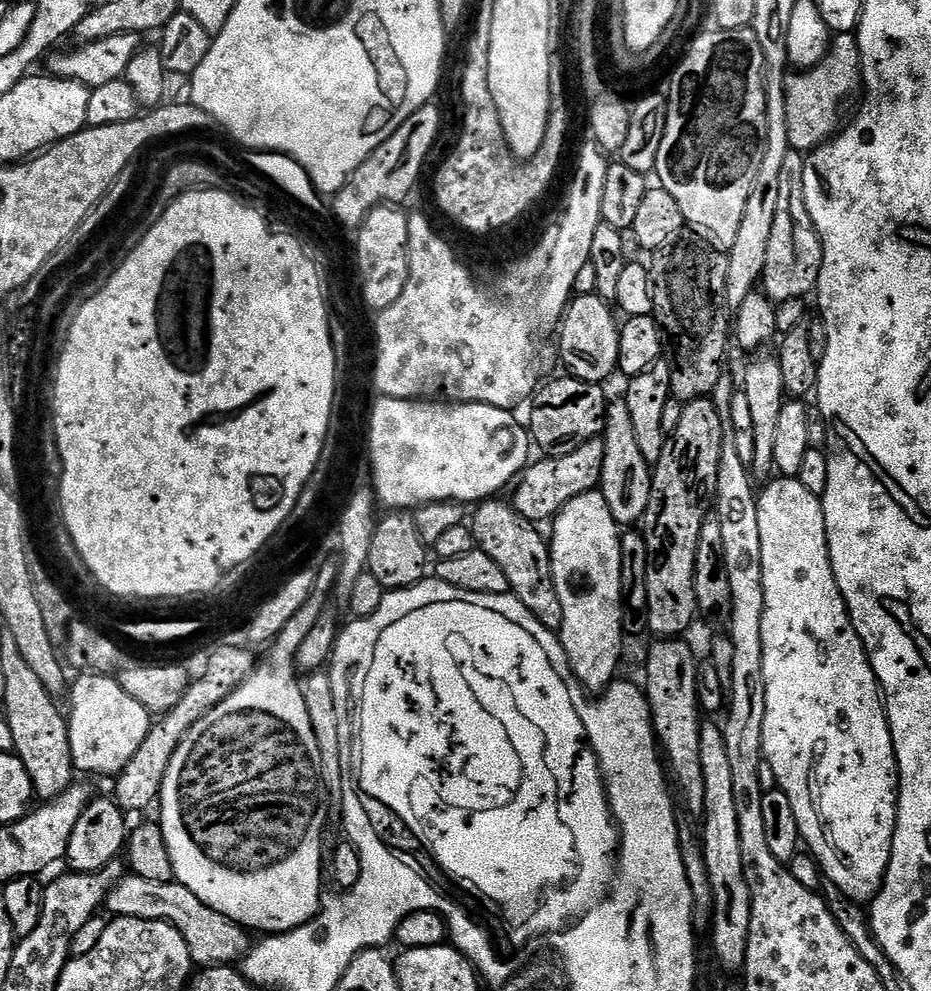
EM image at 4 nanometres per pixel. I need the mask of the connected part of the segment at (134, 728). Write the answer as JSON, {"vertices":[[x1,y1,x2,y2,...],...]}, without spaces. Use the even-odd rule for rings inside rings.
{"vertices":[[80,674,70,688,72,713,67,713,72,762,77,773,93,772,96,776,115,777,134,758,146,734,152,728,153,717,126,690,119,679,108,674]]}

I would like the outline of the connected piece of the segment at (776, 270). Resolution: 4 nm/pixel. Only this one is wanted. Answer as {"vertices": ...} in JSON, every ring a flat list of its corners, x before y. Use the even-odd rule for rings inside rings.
{"vertices":[[791,150,782,162,778,214,774,214,774,230,770,230,770,247,766,249,766,266,760,275,762,291,773,304,807,297,815,289,818,274,822,270,822,246,812,225,810,210,806,210,806,198,802,190,804,156]]}

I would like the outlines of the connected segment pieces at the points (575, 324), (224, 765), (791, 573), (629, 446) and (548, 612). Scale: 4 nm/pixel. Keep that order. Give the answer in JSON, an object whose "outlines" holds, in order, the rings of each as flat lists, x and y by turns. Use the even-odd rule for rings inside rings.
{"outlines":[[[595,294,576,296,564,309,564,318,558,329,558,356,563,367,565,364,575,379,603,385,604,380,611,378,612,372,614,376,620,362,620,324,615,315,617,316,617,313,613,305]],[[332,563,332,564,328,564,328,565,326,565,326,566,325,566,325,568,324,568,324,569,322,569,322,570,321,570,321,569,319,569,319,571,317,571,317,572,316,572,316,589,314,589,314,590,313,590,313,592,312,592,312,593,311,593,311,594,310,594,310,598,309,598,309,599,308,599,308,601,307,601,307,602,306,602,306,606,302,606,302,610,298,610,298,614,294,614,294,618,290,618,290,622,286,622,286,626,285,626,285,627,284,627,284,629,282,629,282,630,281,630,281,632,279,632,279,633,278,633,278,634,277,634,277,635,276,635,276,639,275,639,275,640,273,640,273,641,272,641,272,643,271,643,271,644,269,644,269,645,267,645,267,648,266,648,266,651,265,651,265,652,268,652,268,653,266,653,266,654,265,654,265,656,262,656,262,659,261,659,261,660,260,660,260,661,259,661,259,663,257,663,257,665,256,665,256,669,255,669,255,670,254,670,254,671,253,671,253,672,252,672,252,673,250,673,250,675,249,675,249,676,248,676,248,678,247,678,247,680,246,680,246,682,245,682,245,683,244,683,244,684,243,684,243,685,242,685,242,686,238,686,238,690,237,690,237,691,236,691,236,692,235,692,235,693,234,693,234,694,230,694,230,698,226,698,226,699,225,699,225,700,223,700,223,701,222,701,222,702,221,702,221,704,219,704,219,705,218,705,218,706,214,706,214,710,210,710,210,714,206,714,206,715,205,715,205,716,204,716,204,717,202,717,202,719,200,719,200,720,199,720,199,721,198,721,198,722,194,722,194,726,193,726,193,727,192,727,192,729,191,729,191,730,190,730,190,734,186,734,186,738,182,738,182,742,181,742,181,743,180,743,180,745,179,745,179,746,178,746,178,750,174,750,174,758,170,758,170,766,169,766,169,767,168,767,168,769,167,769,167,770,166,770,166,778,165,778,165,779,164,779,164,781,163,781,163,782,162,782,162,790,161,790,161,791,160,791,160,799,159,799,159,801,158,801,158,809,159,809,159,808,160,808,160,817,158,817,158,823,159,823,159,826,160,826,160,829,161,829,161,830,162,830,162,834,163,834,163,835,164,835,164,837,165,837,165,838,166,838,166,850,170,850,170,862,174,862,174,874,175,874,175,875,176,875,176,879,175,879,175,883,178,883,178,884,181,884,181,885,182,885,182,886,186,886,186,887,187,887,187,888,188,888,188,889,189,889,189,890,191,890,191,892,193,892,193,893,194,893,194,894,198,894,198,898,202,898,202,902,206,902,206,906,210,906,210,910,218,910,218,914,226,914,226,918,230,918,230,919,231,919,231,920,232,920,232,921,233,921,233,922,235,922,235,923,236,923,236,924,241,924,241,926,243,926,243,928,246,928,246,929,249,929,249,930,255,930,255,928,257,928,257,930,258,930,258,931,260,931,260,934,275,934,275,933,277,933,277,932,289,932,289,931,290,931,290,930,294,930,294,929,295,929,295,928,297,928,297,927,298,927,298,926,302,926,302,925,303,925,303,924,305,924,305,923,306,923,306,922,307,922,307,921,308,921,308,920,311,920,311,919,312,919,312,917,313,917,313,916,315,916,315,915,316,915,316,913,317,913,317,912,319,912,319,911,321,911,321,908,322,908,322,889,321,889,321,890,320,890,320,863,322,863,322,862,323,862,323,860,324,860,324,863,325,863,325,860,326,860,326,854,325,854,325,858,324,858,324,852,323,852,323,848,324,848,324,827,326,827,326,826,327,826,327,824,328,824,328,799,330,799,330,793,329,793,329,791,328,791,328,789,327,789,327,788,325,788,325,786,324,786,324,780,323,780,323,778,321,778,321,776,320,776,320,755,319,755,319,754,318,754,318,738,314,738,314,726,310,726,310,710,306,710,306,698,302,698,302,694,301,694,301,693,300,693,300,689,301,689,301,685,300,685,300,684,299,684,299,683,298,683,298,680,297,680,297,684,296,684,296,676,297,676,297,677,298,677,298,669,297,669,297,667,296,667,296,665,295,665,295,663,296,663,296,655,297,655,297,654,298,654,298,650,299,650,299,649,300,649,300,647,301,647,301,646,302,646,302,642,303,642,303,641,304,641,304,639,305,639,305,638,306,638,306,634,310,634,310,630,311,630,311,628,312,628,312,627,314,627,314,622,318,622,318,618,319,618,319,617,320,617,320,616,322,616,322,615,325,615,325,612,326,612,326,609,327,609,327,608,324,608,324,607,326,607,326,606,327,606,327,604,330,604,330,593,331,593,331,592,332,592,332,591,333,591,333,588,334,588,334,585,335,585,335,582,336,582,336,570,337,570,337,565,336,565,336,564,335,564,335,563]],[[799,478,769,479,764,492,759,493,758,538,762,538,762,590,764,591,764,609,762,610,762,678,766,686,766,718,762,721,763,763,772,771,775,787,790,798,794,809,794,818,798,818,798,830,803,847,816,859,820,871,827,883,838,886,850,899,857,902,875,900,880,885,884,883,884,871,892,857,892,839,896,829,896,803,900,797,900,775,896,769,896,755,892,745,892,735,888,725,886,705,882,699,882,689,876,683,876,675,868,660,868,652,854,630,848,616,848,607,838,590,834,578,832,563,828,557,828,539,826,538,826,518,821,497,815,496]],[[623,402,608,405,608,418,602,433,606,458,600,475,599,491,604,493,606,506,614,514,616,523,621,526,636,526,643,521,644,511,650,502,652,474,642,450,638,450,638,441,634,439,634,422,630,422,630,410]],[[489,498,475,505,474,511,470,516,470,529,475,540,475,547,481,548,498,566,502,569,502,574,506,574,506,582,510,589,511,595,516,596,542,626,549,628,551,632,559,633,562,626,562,602,558,602,558,590,554,586,554,574,552,573,552,553,550,544,547,539,540,537,540,532,533,521,522,518,515,510,511,503,500,501,500,498]]]}

